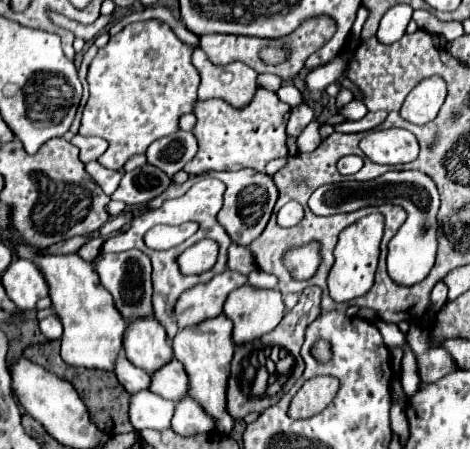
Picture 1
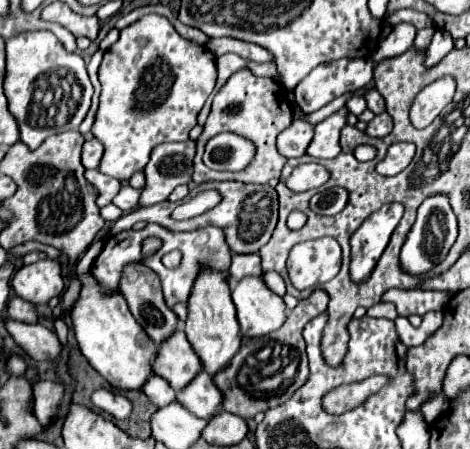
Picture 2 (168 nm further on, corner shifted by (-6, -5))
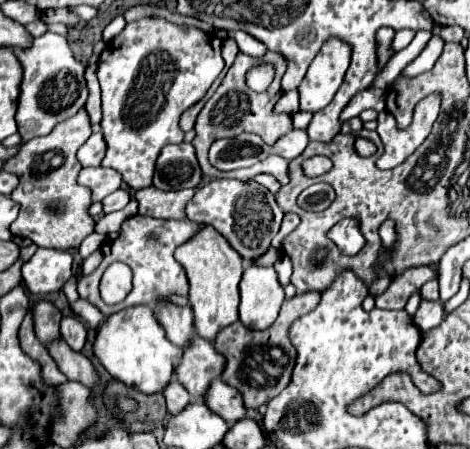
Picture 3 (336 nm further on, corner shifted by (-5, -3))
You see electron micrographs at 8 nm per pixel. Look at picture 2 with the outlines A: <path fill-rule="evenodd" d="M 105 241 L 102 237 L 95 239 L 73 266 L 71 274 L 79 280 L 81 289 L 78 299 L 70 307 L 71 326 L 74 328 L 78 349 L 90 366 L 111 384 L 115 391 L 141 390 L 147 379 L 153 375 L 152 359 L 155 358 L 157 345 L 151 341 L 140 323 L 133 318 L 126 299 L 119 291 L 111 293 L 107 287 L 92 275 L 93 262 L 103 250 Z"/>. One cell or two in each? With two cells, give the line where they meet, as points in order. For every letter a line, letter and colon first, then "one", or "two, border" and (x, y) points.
A: one

